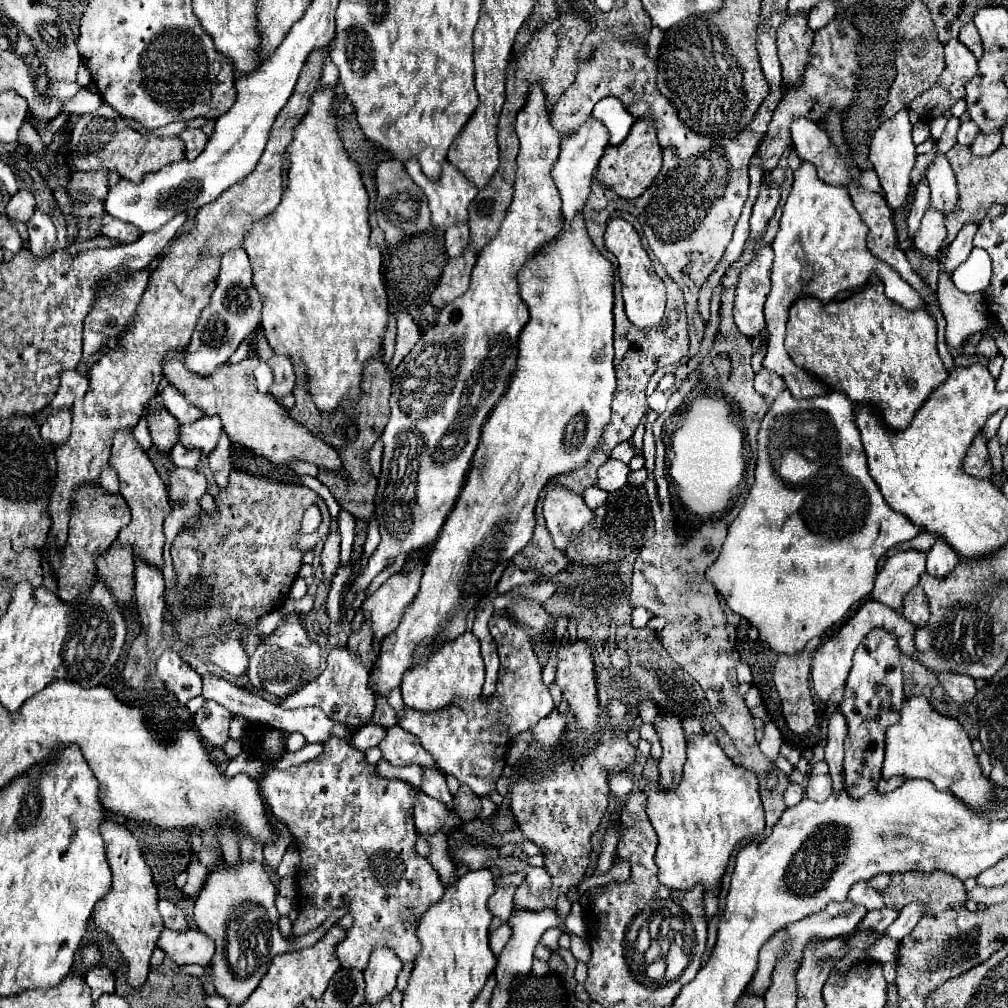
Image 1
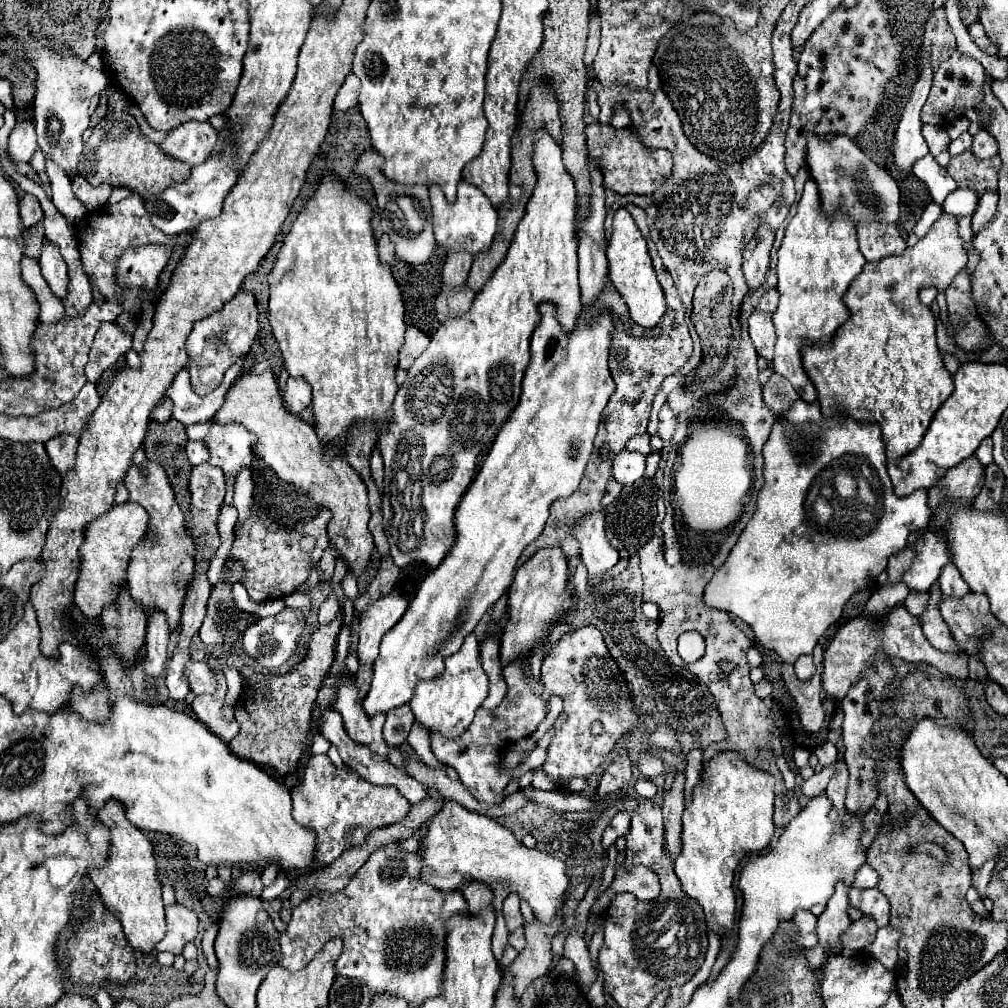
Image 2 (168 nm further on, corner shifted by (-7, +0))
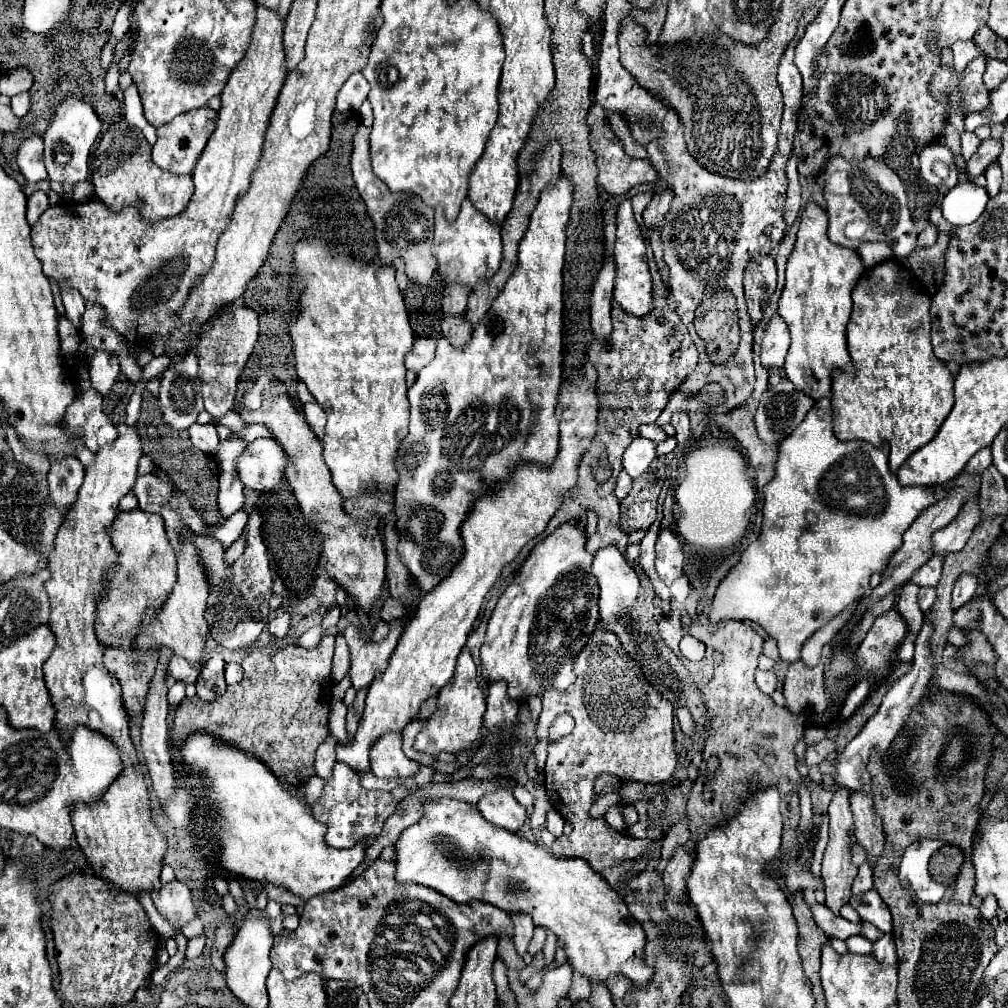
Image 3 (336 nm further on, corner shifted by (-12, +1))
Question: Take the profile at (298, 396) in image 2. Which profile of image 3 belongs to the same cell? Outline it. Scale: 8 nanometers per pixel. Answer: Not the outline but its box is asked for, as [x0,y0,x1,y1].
[304,401,326,441]

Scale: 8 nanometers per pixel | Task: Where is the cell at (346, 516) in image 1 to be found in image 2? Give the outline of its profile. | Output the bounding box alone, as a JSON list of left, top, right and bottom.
[341,572,359,600]

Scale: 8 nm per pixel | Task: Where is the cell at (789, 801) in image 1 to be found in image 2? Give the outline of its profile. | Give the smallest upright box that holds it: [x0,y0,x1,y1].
[801,764,835,798]

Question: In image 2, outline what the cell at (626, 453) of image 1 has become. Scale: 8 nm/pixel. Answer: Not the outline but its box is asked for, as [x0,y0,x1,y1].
[627,432,653,456]

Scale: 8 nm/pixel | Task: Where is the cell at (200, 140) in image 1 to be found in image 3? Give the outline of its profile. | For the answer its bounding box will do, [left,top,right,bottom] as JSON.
[152,107,216,173]

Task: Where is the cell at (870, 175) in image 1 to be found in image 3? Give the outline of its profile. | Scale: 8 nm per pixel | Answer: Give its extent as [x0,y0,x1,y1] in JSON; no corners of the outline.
[824,155,922,259]

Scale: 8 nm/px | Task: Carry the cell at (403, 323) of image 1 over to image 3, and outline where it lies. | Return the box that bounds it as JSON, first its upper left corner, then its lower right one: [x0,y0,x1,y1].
[406,337,436,373]

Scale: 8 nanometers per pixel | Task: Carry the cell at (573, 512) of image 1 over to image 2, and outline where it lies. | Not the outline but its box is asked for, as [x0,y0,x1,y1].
[573,514,619,582]

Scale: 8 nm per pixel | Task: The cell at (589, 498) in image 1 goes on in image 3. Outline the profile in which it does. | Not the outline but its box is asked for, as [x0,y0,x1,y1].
[614,471,632,501]

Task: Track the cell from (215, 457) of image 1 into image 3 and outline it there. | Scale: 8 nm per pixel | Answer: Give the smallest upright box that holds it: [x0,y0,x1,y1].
[206,507,272,649]

